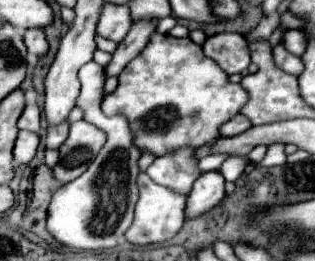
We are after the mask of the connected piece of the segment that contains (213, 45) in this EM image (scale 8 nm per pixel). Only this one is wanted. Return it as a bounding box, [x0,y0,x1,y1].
[203,32,251,74]

